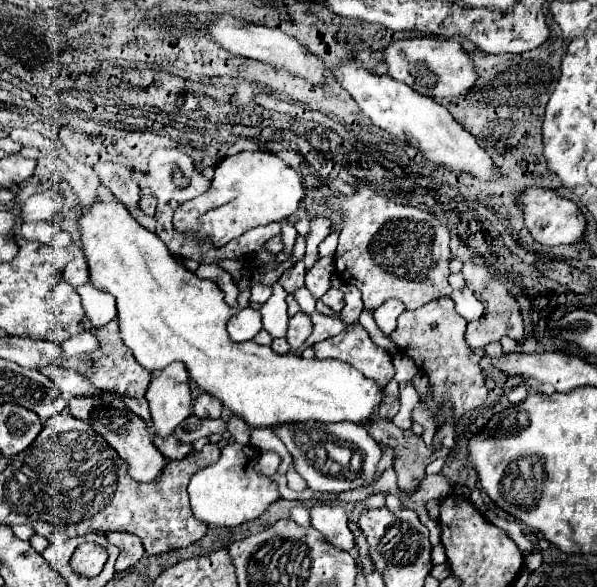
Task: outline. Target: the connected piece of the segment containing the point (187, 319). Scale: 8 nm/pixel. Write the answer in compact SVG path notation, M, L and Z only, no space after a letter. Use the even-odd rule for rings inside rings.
M97 201L89 209L83 209L79 229L85 259L91 271L91 283L115 297L121 339L131 349L139 365L147 371L157 373L175 361L183 363L191 381L201 391L217 397L225 409L257 429L277 429L281 425L299 421L351 421L357 425L377 421L377 409L385 399L385 391L349 363L339 359L305 359L293 353L279 355L271 347L263 347L253 341L233 343L227 335L226 324L239 309L233 309L223 301L223 295L215 283L199 279L195 273L187 271L169 253L167 245L155 233L139 225L121 203Z

